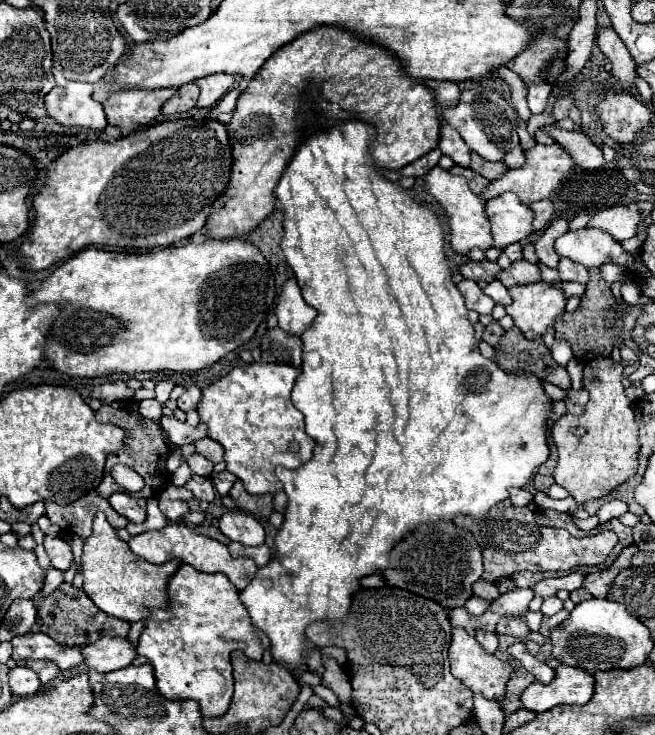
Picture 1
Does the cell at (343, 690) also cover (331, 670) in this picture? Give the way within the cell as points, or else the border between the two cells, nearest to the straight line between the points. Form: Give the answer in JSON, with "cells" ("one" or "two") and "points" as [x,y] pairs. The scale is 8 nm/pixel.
{"cells":"one","points":[[335,680]]}

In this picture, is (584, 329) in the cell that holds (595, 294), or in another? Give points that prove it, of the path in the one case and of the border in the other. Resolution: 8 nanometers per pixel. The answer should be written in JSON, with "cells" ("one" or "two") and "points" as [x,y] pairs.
{"cells":"one","points":[[594,312]]}

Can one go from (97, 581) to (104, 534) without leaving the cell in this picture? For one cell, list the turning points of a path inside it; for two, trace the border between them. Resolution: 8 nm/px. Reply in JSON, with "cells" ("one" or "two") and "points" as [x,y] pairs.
{"cells":"one","points":[[106,558]]}

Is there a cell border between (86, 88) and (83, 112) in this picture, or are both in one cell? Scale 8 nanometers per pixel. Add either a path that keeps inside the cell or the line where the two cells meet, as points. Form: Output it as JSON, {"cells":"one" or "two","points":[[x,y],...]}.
{"cells":"one","points":[[84,99]]}

